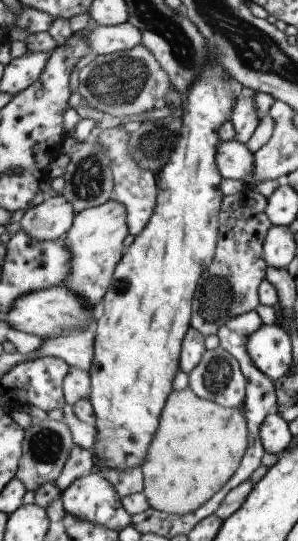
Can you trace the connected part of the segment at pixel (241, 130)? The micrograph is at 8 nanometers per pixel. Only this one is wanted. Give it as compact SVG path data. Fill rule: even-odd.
M245 87L238 96L237 107L231 116L231 122L236 128L236 141L243 144L252 139L256 128L258 128L260 112L258 112L256 102L254 102L256 94L258 94L258 90Z

